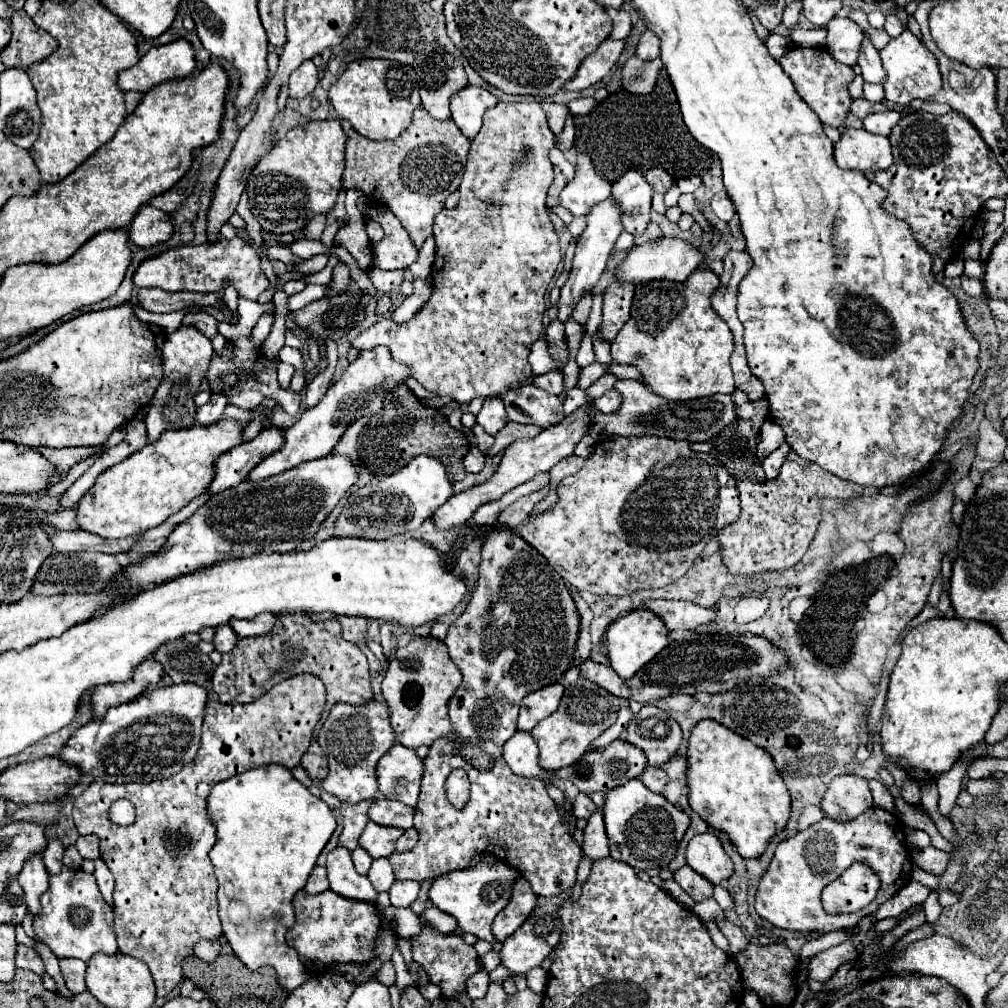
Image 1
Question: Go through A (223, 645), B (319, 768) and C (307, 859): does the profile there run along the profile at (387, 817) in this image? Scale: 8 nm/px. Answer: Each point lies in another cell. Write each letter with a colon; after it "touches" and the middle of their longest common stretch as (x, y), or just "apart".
A: apart
B: apart
C: apart

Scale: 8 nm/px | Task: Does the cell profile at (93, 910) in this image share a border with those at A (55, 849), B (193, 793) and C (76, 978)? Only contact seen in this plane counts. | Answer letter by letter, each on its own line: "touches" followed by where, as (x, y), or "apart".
A: touches (59, 871)
B: touches (114, 929)
C: touches (74, 958)

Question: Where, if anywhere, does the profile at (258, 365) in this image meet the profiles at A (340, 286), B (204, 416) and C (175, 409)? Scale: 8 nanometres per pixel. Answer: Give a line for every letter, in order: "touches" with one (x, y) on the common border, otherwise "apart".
A: apart
B: touches (224, 394)
C: touches (208, 366)

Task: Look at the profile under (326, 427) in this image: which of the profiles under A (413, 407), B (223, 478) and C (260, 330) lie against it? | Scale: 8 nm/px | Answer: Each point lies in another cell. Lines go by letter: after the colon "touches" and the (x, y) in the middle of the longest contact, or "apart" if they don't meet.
A: touches (358, 419)
B: touches (268, 455)
C: apart

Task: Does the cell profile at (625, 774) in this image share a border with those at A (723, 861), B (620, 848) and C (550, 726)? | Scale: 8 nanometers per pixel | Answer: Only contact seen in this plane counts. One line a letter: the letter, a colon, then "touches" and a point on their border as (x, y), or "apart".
A: apart
B: touches (623, 784)
C: touches (573, 762)

